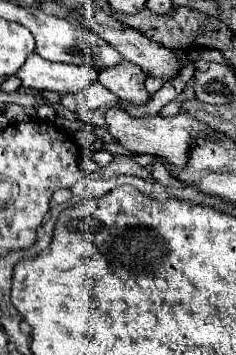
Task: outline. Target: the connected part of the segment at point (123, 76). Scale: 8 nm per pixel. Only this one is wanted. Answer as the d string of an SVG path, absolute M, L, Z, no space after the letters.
M130 61L102 69L98 81L120 99L120 105L144 105L150 101L150 93L144 87L146 75L138 65Z

